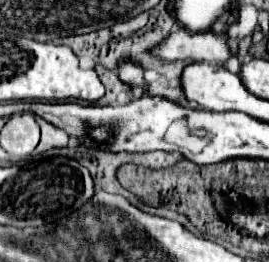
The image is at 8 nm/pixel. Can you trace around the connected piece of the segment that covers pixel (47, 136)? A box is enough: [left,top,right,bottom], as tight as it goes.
[37,118,69,150]

